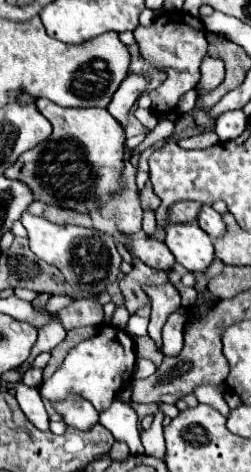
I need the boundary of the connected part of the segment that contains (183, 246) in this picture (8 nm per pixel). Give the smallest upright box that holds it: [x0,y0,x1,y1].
[164,224,214,272]

